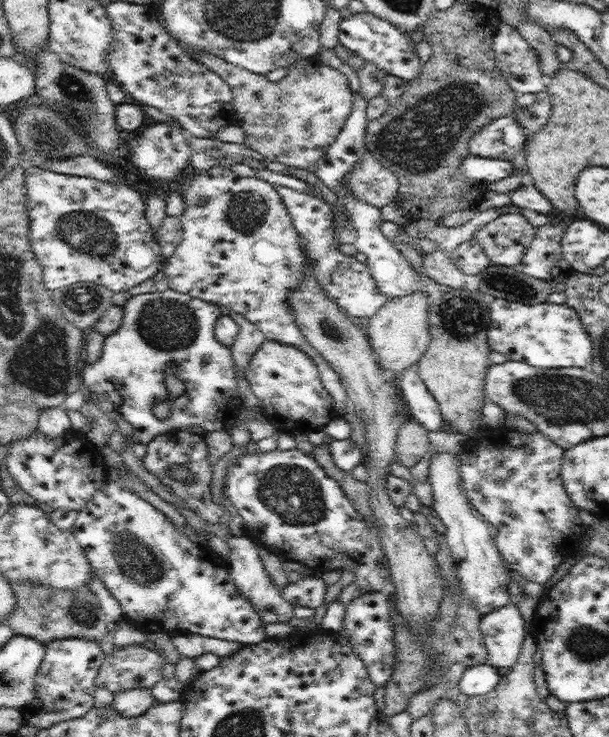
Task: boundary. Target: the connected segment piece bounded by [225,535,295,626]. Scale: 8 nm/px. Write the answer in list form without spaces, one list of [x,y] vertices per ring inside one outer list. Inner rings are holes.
[[[231,535],[225,539],[230,547],[227,562],[231,568],[231,577],[235,583],[237,592],[245,597],[254,608],[259,620],[266,626],[268,624],[288,623],[294,617],[293,606],[282,596],[282,590],[272,583],[264,568],[263,560],[259,555],[259,545],[246,535]]]

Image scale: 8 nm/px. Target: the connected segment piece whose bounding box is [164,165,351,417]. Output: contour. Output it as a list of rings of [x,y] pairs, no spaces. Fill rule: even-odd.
[[[214,166],[203,174],[194,175],[189,172],[183,180],[182,191],[186,208],[179,216],[182,226],[182,243],[176,248],[172,257],[167,258],[164,265],[164,277],[168,288],[201,298],[211,303],[226,306],[234,312],[242,314],[257,329],[262,331],[268,340],[302,349],[316,363],[320,371],[325,390],[334,399],[334,410],[342,417],[351,410],[351,403],[346,390],[342,387],[338,373],[330,363],[306,340],[302,330],[294,324],[294,314],[286,297],[304,277],[304,259],[302,240],[294,228],[292,218],[280,194],[268,182],[256,177],[236,177],[229,168]]]

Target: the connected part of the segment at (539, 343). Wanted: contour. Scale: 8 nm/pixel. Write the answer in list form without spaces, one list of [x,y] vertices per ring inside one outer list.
[[[496,299],[489,308],[490,328],[488,345],[501,352],[508,360],[524,362],[534,367],[564,368],[590,367],[593,362],[593,344],[590,335],[568,304],[524,304],[506,299]]]

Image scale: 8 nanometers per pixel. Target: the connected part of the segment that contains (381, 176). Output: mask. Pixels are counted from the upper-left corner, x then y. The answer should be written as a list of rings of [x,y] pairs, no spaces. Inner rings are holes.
[[[367,148],[353,172],[343,178],[343,188],[349,189],[358,200],[381,209],[396,200],[399,181],[371,155]]]

